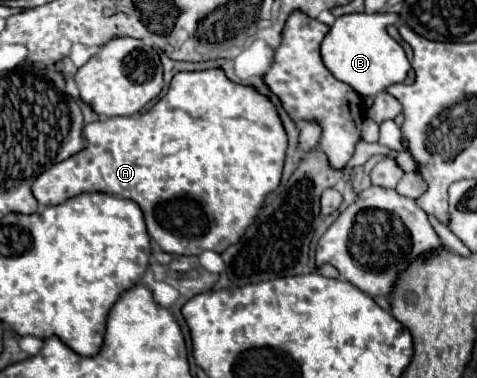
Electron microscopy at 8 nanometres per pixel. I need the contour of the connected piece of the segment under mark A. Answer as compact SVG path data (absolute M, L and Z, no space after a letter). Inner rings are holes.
M208 68L208 70L196 70L196 72L178 72L172 78L166 96L162 96L148 112L134 114L134 116L114 116L114 118L108 118L108 120L97 120L97 122L88 123L84 127L83 136L84 150L80 150L78 154L70 156L68 160L64 160L60 164L54 164L52 168L48 168L46 172L42 172L36 178L36 182L32 186L32 192L34 192L36 200L40 202L40 206L62 204L68 198L78 196L80 192L106 192L106 194L116 194L120 198L128 198L128 200L136 202L140 206L140 210L144 212L144 220L146 220L146 228L150 232L150 238L156 240L158 246L164 252L186 254L186 256L198 256L206 250L224 252L228 246L236 244L244 236L248 226L258 216L258 212L264 204L264 198L280 186L284 158L286 158L286 146L288 146L288 138L286 138L284 126L282 126L282 120L280 120L272 100L264 94L258 94L254 86L242 86L242 84L230 82L222 68Z

